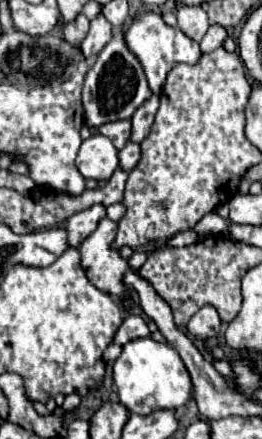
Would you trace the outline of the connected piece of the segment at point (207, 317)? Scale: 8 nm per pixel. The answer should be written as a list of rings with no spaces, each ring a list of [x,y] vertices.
[[[204,305],[188,323],[188,331],[198,339],[216,337],[220,331],[220,317],[212,305]]]

